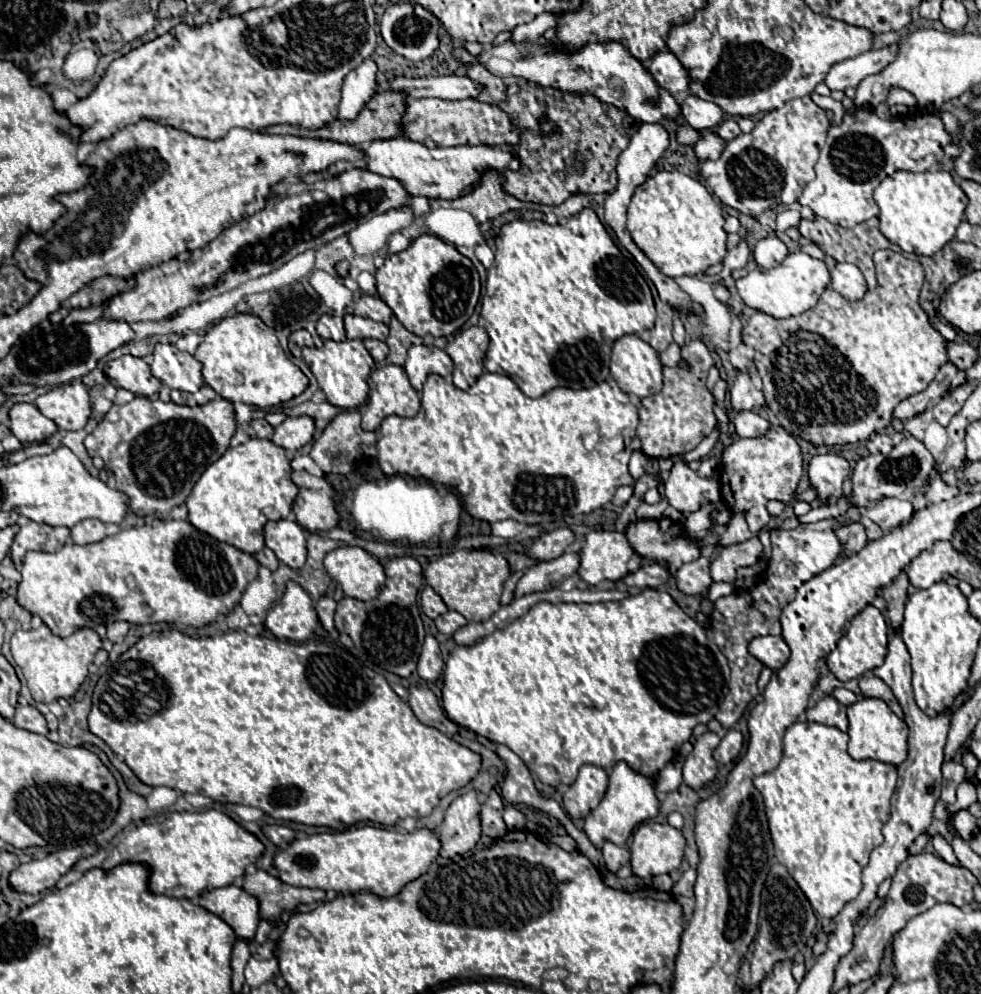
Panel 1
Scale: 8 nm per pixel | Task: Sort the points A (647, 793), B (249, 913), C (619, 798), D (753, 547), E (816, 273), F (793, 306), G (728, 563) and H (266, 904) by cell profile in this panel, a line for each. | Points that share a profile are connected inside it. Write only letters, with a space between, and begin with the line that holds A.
A C
B
D G
E F
H

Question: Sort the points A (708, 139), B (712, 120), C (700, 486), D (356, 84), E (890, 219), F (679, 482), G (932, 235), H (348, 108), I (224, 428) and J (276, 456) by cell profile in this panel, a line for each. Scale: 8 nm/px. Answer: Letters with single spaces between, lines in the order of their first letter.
A
B
C F
D H
E G
I
J

